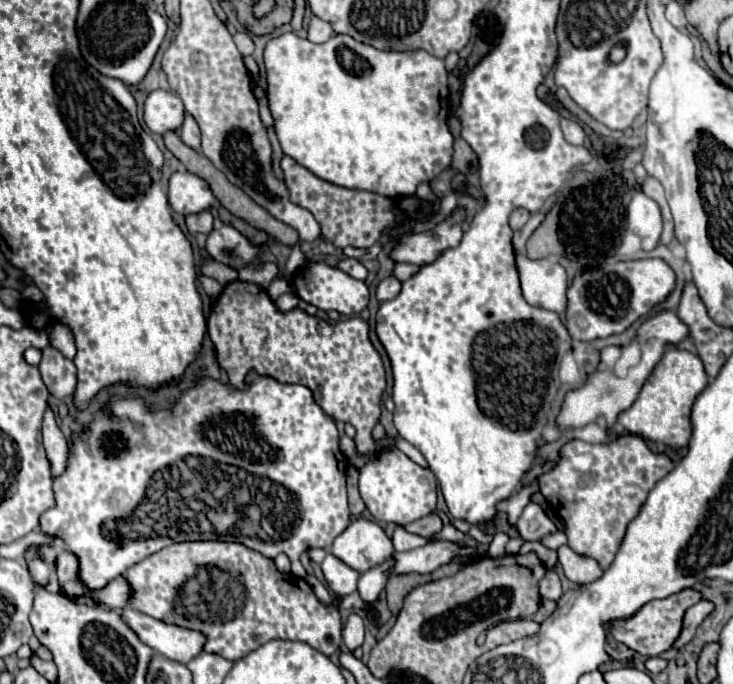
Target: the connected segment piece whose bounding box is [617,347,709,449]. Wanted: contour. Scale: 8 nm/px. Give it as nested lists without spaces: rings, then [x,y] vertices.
[[[669,347],[643,383],[635,403],[629,409],[621,411],[617,421],[633,435],[681,449],[689,443],[691,437],[691,407],[707,383],[709,377],[703,369],[703,361],[695,353]]]

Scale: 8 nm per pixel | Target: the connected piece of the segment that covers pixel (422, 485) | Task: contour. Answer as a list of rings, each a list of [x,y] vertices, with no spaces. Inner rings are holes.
[[[397,447],[377,453],[375,459],[359,469],[359,491],[371,515],[385,523],[405,525],[417,521],[435,511],[437,501],[437,479],[429,469],[419,467],[415,461],[399,451]]]

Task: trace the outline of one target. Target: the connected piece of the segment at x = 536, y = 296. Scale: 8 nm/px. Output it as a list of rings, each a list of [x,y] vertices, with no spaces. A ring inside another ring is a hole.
[[[517,253],[517,269],[521,277],[523,297],[529,305],[555,313],[565,313],[567,305],[567,275],[565,269],[549,259],[531,261]]]

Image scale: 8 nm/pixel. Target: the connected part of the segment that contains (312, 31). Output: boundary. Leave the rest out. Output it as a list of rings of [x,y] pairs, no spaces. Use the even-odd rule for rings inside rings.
[[[313,17],[311,23],[309,23],[309,31],[307,31],[307,39],[313,41],[313,43],[325,43],[329,41],[329,37],[333,37],[333,29],[329,23],[321,21],[319,17]]]

